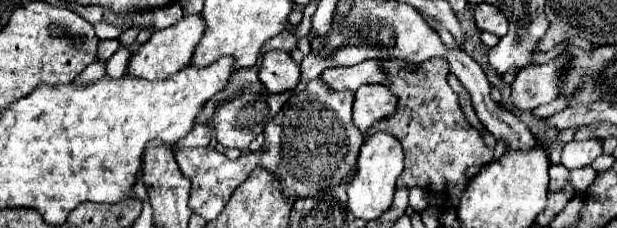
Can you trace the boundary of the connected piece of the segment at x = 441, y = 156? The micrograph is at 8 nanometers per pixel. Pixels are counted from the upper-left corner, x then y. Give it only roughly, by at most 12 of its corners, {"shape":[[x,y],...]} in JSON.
{"shape":[[434,57],[394,87],[400,97],[378,131],[398,137],[398,189],[460,199],[468,167],[494,151],[466,121]]}

